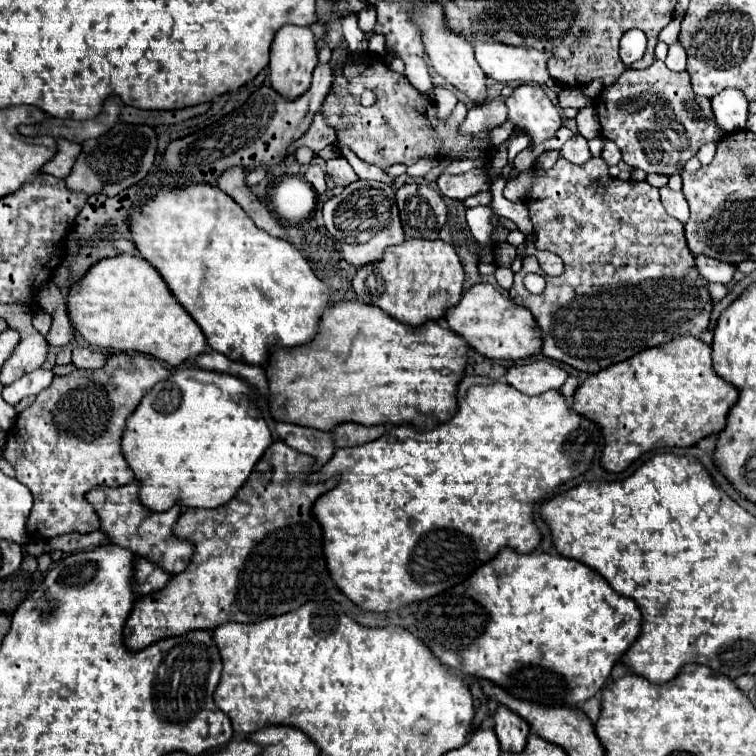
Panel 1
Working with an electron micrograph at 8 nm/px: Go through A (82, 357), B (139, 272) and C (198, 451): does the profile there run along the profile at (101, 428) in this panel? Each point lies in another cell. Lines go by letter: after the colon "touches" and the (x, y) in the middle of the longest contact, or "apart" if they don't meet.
A: touches (93, 368)
B: touches (141, 353)
C: touches (126, 421)

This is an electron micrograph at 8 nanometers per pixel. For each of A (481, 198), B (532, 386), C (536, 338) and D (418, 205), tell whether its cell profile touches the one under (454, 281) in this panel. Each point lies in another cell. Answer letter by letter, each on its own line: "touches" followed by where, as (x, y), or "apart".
A: apart
B: apart
C: touches (452, 306)
D: touches (422, 238)

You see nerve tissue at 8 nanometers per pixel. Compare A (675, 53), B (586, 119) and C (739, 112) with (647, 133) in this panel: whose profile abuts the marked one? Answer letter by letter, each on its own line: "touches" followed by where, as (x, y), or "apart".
A: touches (671, 68)
B: touches (597, 117)
C: touches (713, 121)

